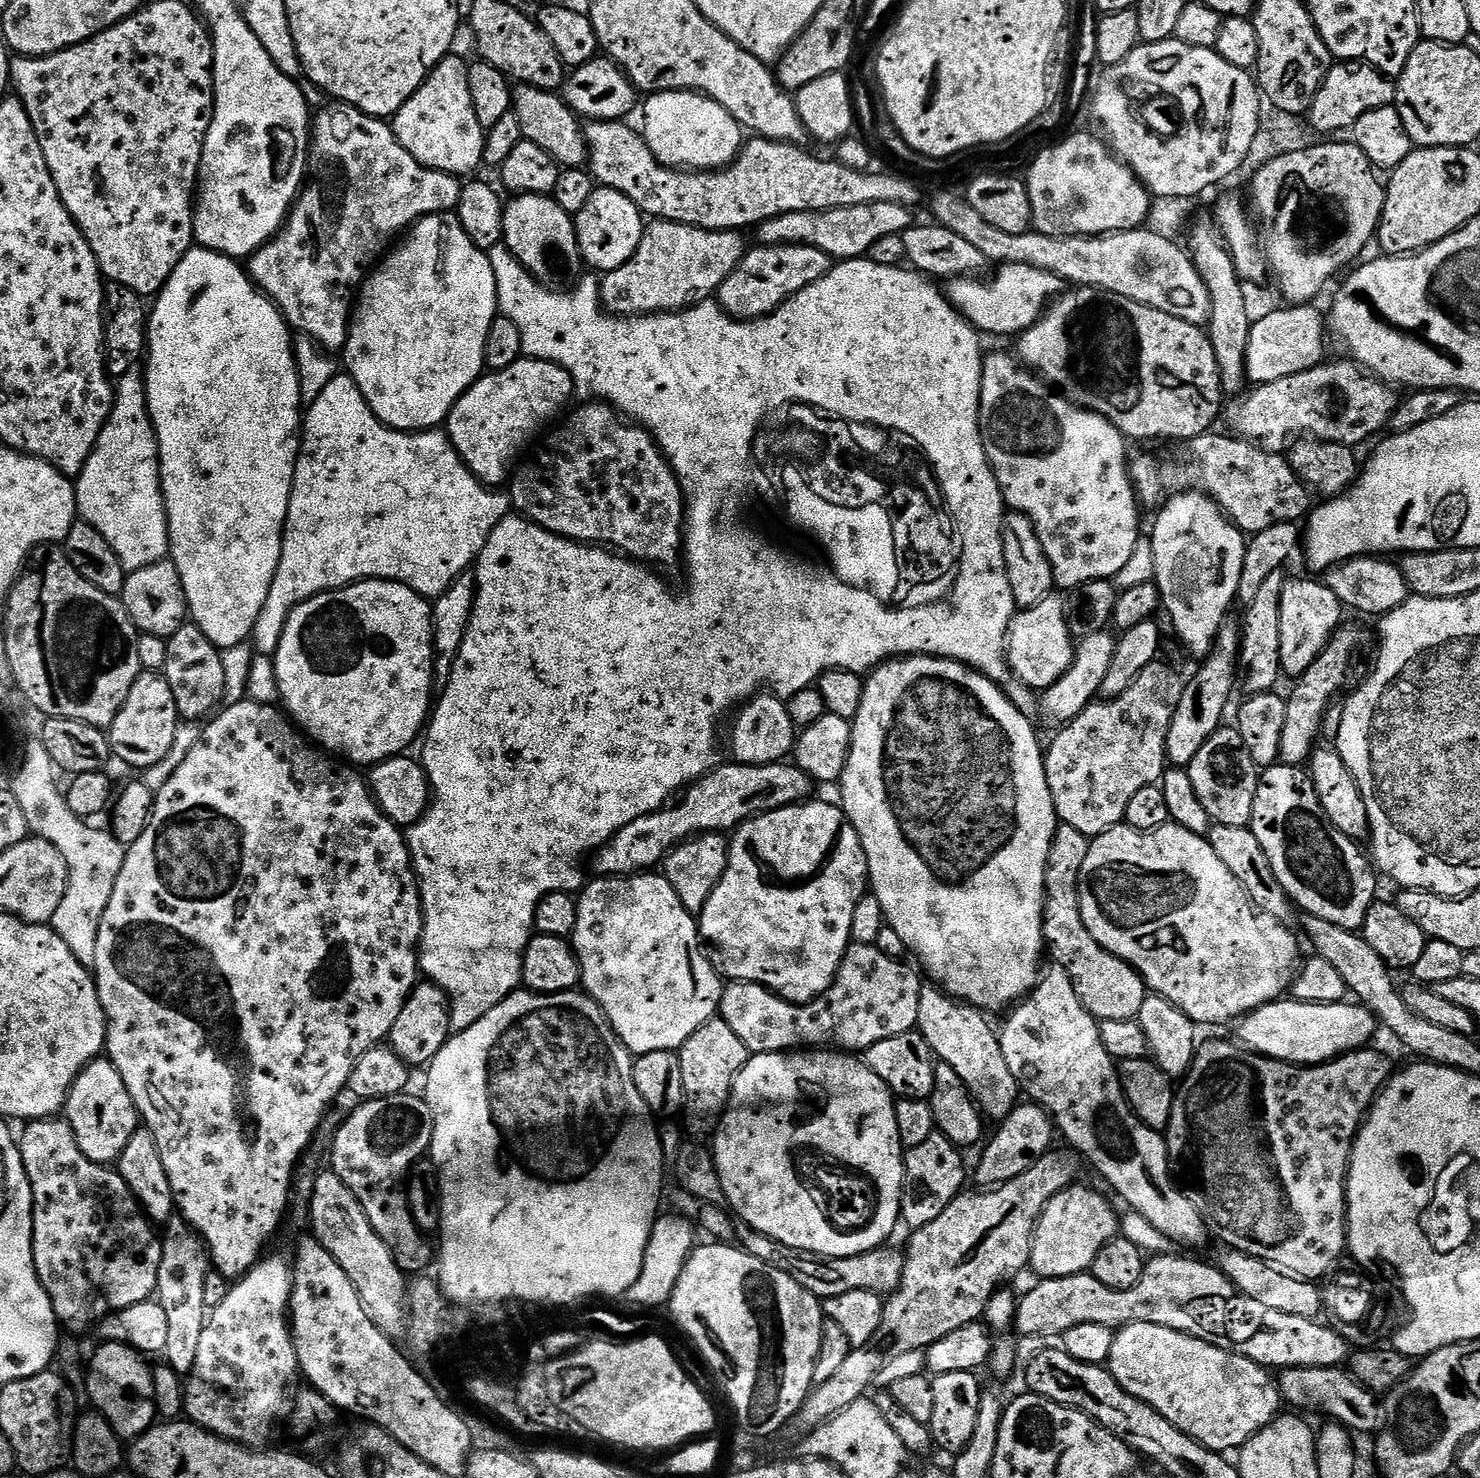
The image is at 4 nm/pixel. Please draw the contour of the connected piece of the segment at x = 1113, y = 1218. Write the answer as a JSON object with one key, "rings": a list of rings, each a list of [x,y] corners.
{"rings":[[[1073,1186],[1054,1194],[1038,1218],[1028,1262],[1040,1280],[1087,1273],[1094,1258],[1098,1258],[1098,1250],[1118,1235],[1118,1212],[1112,1209],[1111,1202],[1092,1188],[1080,1187]]]}

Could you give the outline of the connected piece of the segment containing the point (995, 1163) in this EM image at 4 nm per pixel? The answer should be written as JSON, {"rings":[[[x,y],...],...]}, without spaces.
{"rings":[[[1017,1103],[1013,1112],[1005,1120],[999,1121],[997,1128],[1000,1129],[993,1134],[992,1141],[990,1136],[987,1143],[983,1145],[984,1157],[976,1168],[976,1180],[980,1183],[979,1187],[984,1190],[1018,1178],[1018,1174],[1030,1170],[1030,1166],[1034,1166],[1034,1162],[1038,1162],[1038,1158],[1042,1158],[1053,1147],[1052,1117],[1039,1104]]]}

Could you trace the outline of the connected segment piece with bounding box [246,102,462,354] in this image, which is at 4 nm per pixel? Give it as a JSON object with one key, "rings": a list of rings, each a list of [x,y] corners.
{"rings":[[[329,103],[315,113],[314,119],[310,124],[306,183],[301,187],[299,197],[296,203],[293,204],[292,210],[288,214],[288,219],[284,221],[279,232],[271,240],[266,241],[258,251],[247,257],[246,271],[251,276],[253,282],[279,306],[281,314],[288,321],[289,329],[308,335],[325,353],[339,353],[343,349],[348,337],[348,322],[352,319],[354,301],[357,299],[360,285],[364,283],[370,266],[375,265],[389,251],[393,241],[405,230],[411,228],[417,220],[421,220],[424,216],[433,216],[439,212],[455,213],[460,201],[461,187],[461,181],[457,177],[451,176],[449,172],[435,172],[433,168],[427,168],[419,164],[398,142],[398,138],[392,133],[391,123],[385,122],[379,116],[368,116],[362,110],[358,110],[349,104]]]}

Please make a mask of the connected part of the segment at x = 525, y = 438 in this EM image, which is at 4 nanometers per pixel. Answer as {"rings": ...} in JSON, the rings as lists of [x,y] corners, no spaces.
{"rings":[[[522,358],[514,362],[514,366],[506,366],[506,370],[481,375],[464,391],[446,421],[448,440],[454,450],[458,450],[464,465],[483,484],[503,485],[500,483],[509,479],[524,447],[556,415],[559,417],[569,407],[568,399],[573,399],[573,396],[572,379],[562,366],[545,360]]]}

